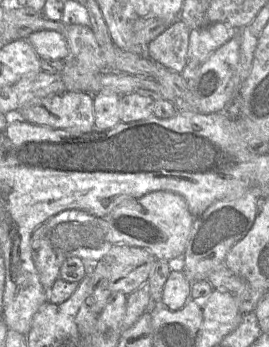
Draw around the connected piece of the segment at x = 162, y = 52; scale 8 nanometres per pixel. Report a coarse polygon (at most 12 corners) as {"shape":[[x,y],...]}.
{"shape":[[180,19],[146,46],[155,63],[181,73],[190,29]]}

